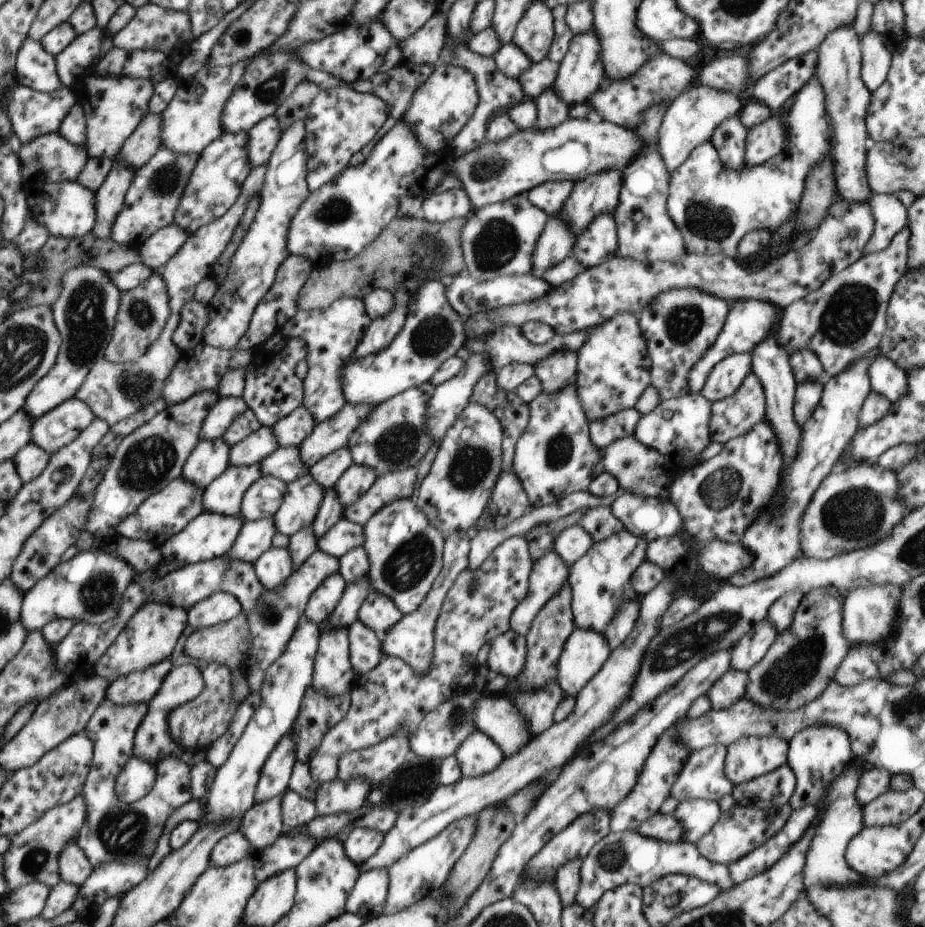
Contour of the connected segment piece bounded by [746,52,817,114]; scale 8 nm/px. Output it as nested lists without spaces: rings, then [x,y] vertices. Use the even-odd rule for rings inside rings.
[[[806,53],[783,62],[752,86],[746,99],[760,101],[769,106],[772,114],[784,106],[784,102],[794,96],[812,77],[815,76],[817,53]]]

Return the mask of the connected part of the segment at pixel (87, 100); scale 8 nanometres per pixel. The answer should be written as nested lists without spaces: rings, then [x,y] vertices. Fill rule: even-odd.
[[[96,70],[86,74],[80,82],[78,104],[83,106],[87,124],[87,143],[84,147],[87,148],[89,158],[108,157],[114,160],[126,139],[148,114],[155,84],[150,79],[126,75],[101,76]]]

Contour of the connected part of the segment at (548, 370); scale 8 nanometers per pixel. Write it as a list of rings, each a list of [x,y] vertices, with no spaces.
[[[558,351],[535,366],[535,375],[540,379],[542,393],[554,396],[568,385],[574,385],[577,377],[577,354]]]

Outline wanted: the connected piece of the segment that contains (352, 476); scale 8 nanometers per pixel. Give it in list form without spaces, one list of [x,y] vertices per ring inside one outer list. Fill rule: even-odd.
[[[354,463],[334,486],[342,509],[351,507],[376,482],[376,473],[368,467]]]

